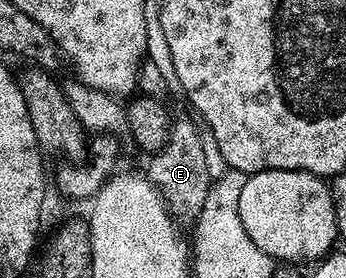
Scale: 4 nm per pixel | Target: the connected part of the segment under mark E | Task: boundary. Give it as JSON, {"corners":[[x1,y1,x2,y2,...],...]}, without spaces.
{"corners":[[176,118,163,148,154,152,150,159,151,164,145,168,145,174,163,194,168,208,180,220,183,218,191,221,198,217,213,182,213,175,207,172,207,151,203,148,203,139,199,136,198,129,187,119]]}

